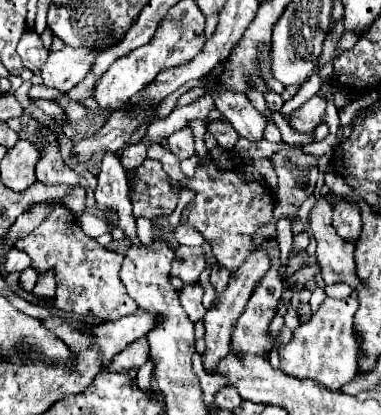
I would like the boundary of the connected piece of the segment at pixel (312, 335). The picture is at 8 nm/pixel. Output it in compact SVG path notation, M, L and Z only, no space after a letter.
M352 296L344 300L326 298L324 304L314 312L314 316L294 330L292 340L280 348L280 370L290 376L302 376L304 380L316 380L328 390L340 390L344 384L358 376L358 358L362 358L362 342L358 342L354 330L354 314L358 310L358 300Z

